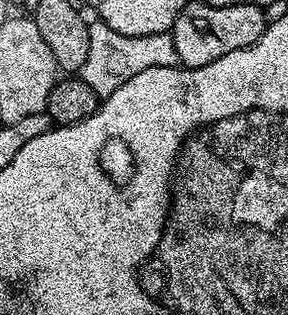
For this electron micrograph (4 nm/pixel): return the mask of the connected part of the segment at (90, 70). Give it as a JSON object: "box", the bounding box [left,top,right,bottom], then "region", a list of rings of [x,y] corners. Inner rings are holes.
{"box":[80,21,179,97],"region":[[[94,21],[89,24],[88,57],[80,72],[80,78],[100,97],[105,97],[120,89],[124,81],[144,73],[144,69],[179,66],[176,41],[170,31],[151,35],[125,35],[116,33],[108,24]]]}

